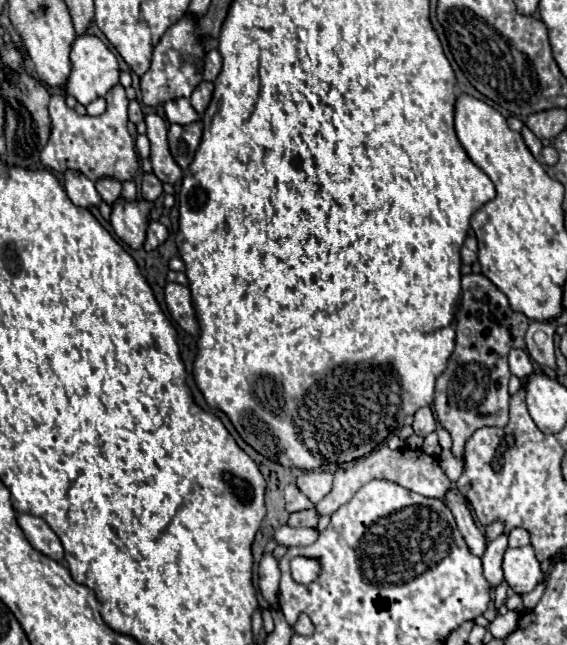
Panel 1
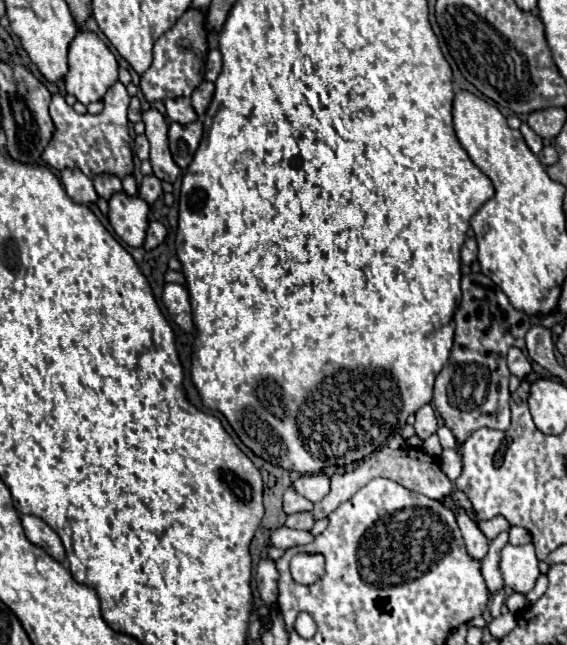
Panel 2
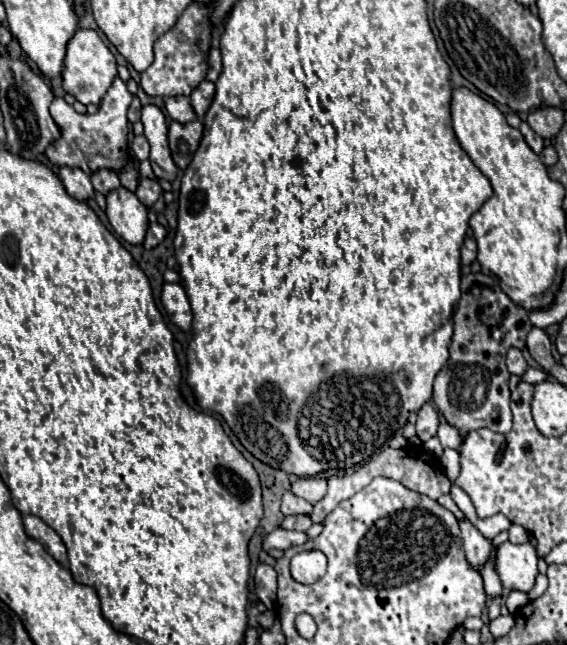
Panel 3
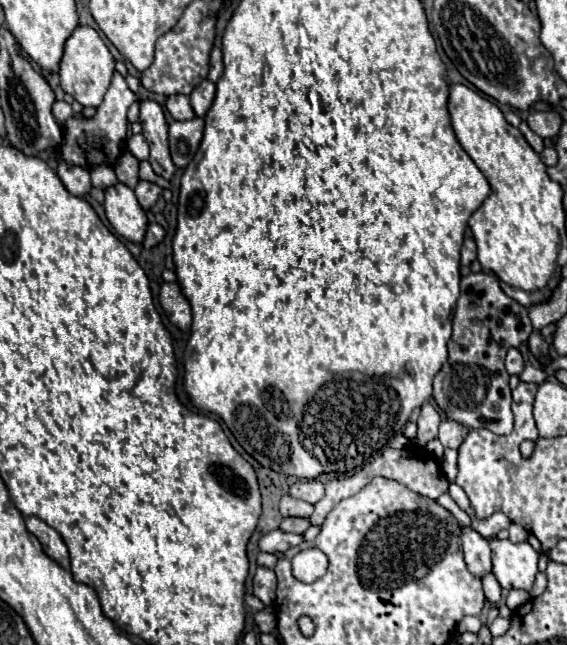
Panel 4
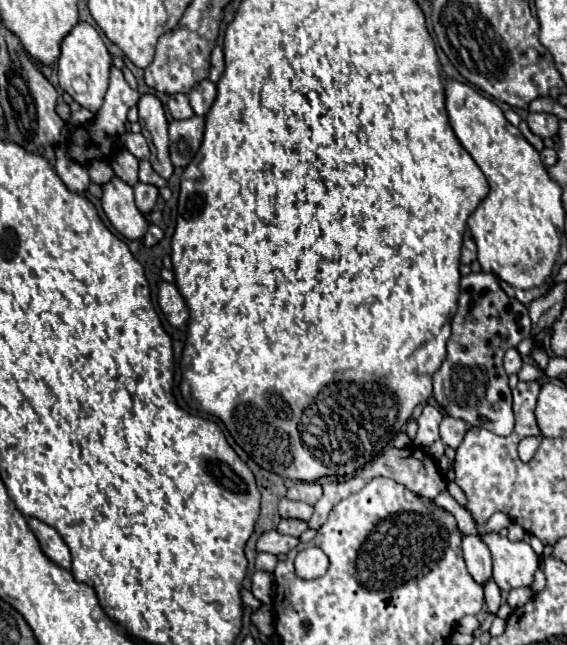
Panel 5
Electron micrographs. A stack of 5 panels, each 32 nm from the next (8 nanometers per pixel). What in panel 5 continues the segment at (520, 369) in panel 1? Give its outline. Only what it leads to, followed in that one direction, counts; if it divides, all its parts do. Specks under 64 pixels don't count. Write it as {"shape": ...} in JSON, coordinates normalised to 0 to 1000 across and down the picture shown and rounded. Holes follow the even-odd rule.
{"shape":[[[899,540],[889,552],[889,571],[896,580],[914,580],[917,571],[921,571],[921,552],[910,540]]]}

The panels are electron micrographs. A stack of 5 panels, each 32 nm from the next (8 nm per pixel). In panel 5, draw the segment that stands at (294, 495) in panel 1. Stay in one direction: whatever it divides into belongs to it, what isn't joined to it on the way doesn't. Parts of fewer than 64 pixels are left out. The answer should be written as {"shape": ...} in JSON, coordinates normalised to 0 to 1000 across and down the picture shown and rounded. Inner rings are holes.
{"shape":[[[511,772],[494,775],[494,800],[497,803],[529,803],[529,806],[547,806],[550,800],[550,784],[536,778],[522,778]]]}

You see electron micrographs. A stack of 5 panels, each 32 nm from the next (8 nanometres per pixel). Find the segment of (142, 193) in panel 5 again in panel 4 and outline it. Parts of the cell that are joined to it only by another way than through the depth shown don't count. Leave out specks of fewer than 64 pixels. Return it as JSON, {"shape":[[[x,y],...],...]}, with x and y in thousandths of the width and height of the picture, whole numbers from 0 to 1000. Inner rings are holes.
{"shape":[[[247,279],[243,288],[236,291],[236,301],[247,310],[254,326],[265,326],[272,319],[272,313],[282,304],[282,298],[286,298],[286,291],[279,285],[272,285],[272,282],[261,282],[261,279]]]}

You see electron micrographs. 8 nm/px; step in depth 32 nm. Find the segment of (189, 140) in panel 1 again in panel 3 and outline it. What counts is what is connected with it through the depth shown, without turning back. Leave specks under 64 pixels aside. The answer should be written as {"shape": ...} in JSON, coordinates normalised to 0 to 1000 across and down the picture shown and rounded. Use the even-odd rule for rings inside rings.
{"shape":[[[342,186],[332,192],[317,192],[317,189],[300,192],[300,205],[296,205],[300,236],[314,260],[325,264],[339,251],[339,242],[353,223],[356,205],[360,205],[360,195],[353,186]]]}

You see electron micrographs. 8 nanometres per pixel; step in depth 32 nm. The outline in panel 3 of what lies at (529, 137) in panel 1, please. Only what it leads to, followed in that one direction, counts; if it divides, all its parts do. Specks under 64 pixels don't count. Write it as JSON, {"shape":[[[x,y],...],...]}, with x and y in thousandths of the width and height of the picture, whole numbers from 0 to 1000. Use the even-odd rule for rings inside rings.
{"shape":[[[926,188],[917,192],[917,205],[924,211],[926,219],[931,220],[931,226],[935,226],[945,239],[952,239],[956,229],[959,229],[956,214],[952,214],[952,211],[949,211],[949,208],[945,208]]]}

